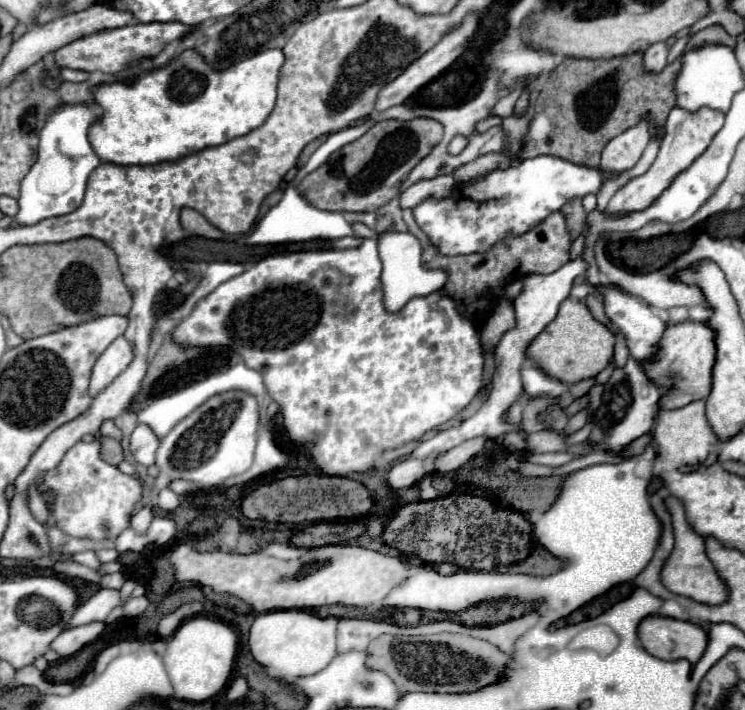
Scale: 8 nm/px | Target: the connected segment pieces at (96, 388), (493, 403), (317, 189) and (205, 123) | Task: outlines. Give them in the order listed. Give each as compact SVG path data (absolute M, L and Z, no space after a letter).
M117 337L97 359L93 371L91 371L91 383L89 383L89 395L95 397L103 387L107 387L119 373L127 369L127 365L133 359L133 349L127 343L125 337Z
M577 257L575 261L567 261L561 269L557 269L555 273L551 275L527 275L523 277L523 283L525 283L525 289L523 293L515 299L515 315L517 315L517 327L507 331L497 349L495 349L495 377L493 377L493 391L489 395L489 399L485 401L485 405L469 419L465 419L461 425L453 425L449 429L443 429L439 433L435 433L433 437L429 437L427 441L421 441L421 445L411 453L411 457L417 457L417 459L423 459L427 465L433 463L433 459L447 451L447 449L453 449L457 445L461 445L463 441L467 439L473 439L473 437L499 437L501 433L505 431L517 431L515 427L511 425L505 425L501 421L501 415L505 413L505 409L517 401L517 397L521 395L521 365L523 361L527 359L527 345L547 327L547 323L551 323L557 315L557 309L561 305L563 299L569 297L569 291L571 291L571 285L575 281L575 277L583 275L587 271L587 263Z
M387 119L375 123L363 137L357 141L345 145L343 149L335 151L317 171L309 173L301 183L299 183L299 193L313 205L325 211L377 211L391 199L399 195L401 183L407 179L411 169L431 153L431 147L437 145L443 137L443 127L441 123L433 119L411 119L411 121L397 121L397 119Z
M267 49L251 59L231 65L227 71L217 73L201 59L201 55L185 51L165 67L137 75L137 81L131 85L123 85L119 81L101 85L95 91L95 101L103 107L103 117L89 129L91 147L105 163L155 165L159 161L177 161L207 147L223 145L239 135L247 135L257 129L275 107L277 75L283 61L285 57L281 49Z

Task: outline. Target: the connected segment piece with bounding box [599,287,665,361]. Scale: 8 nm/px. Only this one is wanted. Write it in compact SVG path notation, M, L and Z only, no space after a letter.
M599 287L601 295L603 295L603 305L605 305L605 315L609 317L609 321L613 325L617 325L617 329L623 333L625 341L627 341L627 349L629 355L635 361L645 361L651 359L657 353L657 343L665 331L665 321L639 297L633 297L617 287Z

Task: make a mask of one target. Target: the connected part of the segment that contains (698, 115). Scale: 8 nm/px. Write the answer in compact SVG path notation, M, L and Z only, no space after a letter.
M673 105L665 121L665 135L663 135L663 143L661 143L655 163L645 175L631 179L623 189L619 189L617 195L609 201L607 211L609 213L631 213L631 211L641 211L649 207L661 195L661 191L671 183L671 179L679 171L689 167L689 163L707 149L713 135L723 127L723 121L725 121L725 113L709 109L709 107L701 107L699 111L687 111L679 105Z

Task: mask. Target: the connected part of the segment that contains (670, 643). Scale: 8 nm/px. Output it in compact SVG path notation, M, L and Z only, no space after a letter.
M647 615L637 633L647 653L665 661L687 659L697 663L707 647L707 633L699 625L673 617Z

